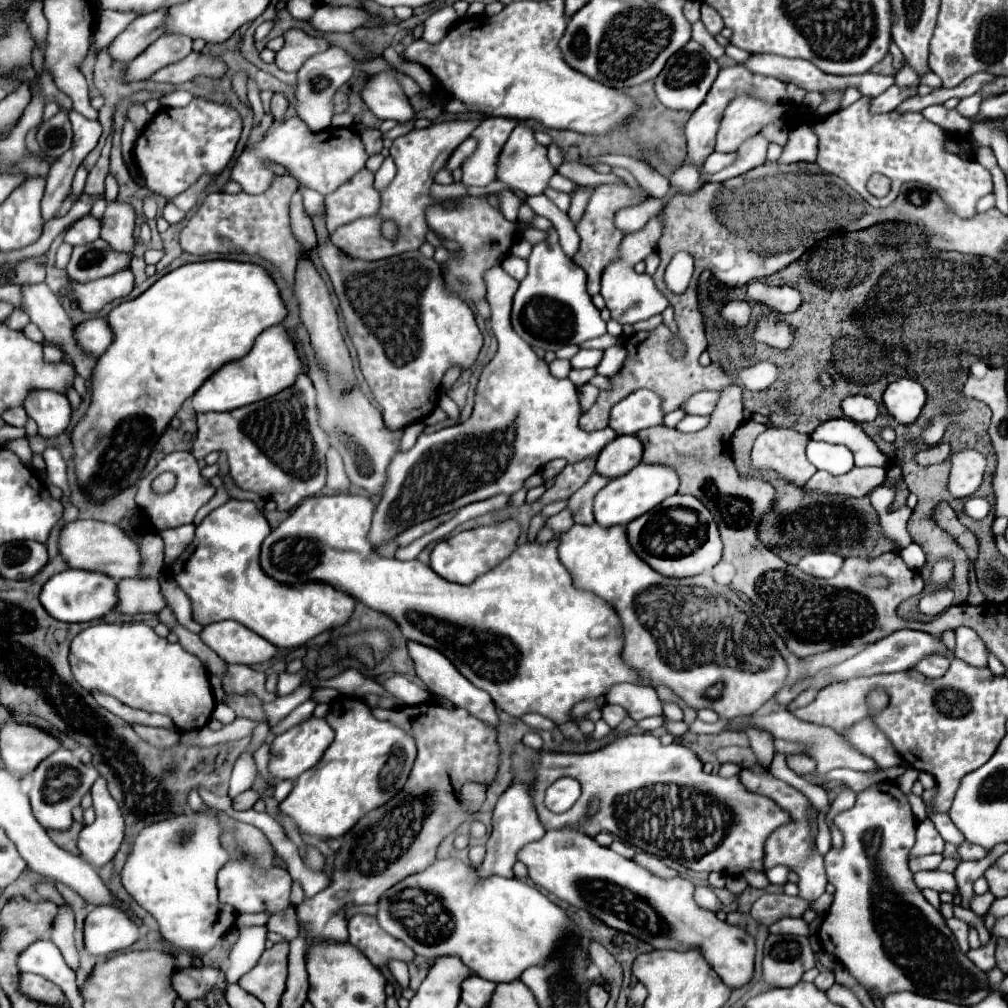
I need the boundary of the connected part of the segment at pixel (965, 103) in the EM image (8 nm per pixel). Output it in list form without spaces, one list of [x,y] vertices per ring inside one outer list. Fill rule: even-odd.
[[[970,95],[970,97],[964,97],[960,103],[958,103],[958,107],[956,107],[956,111],[960,113],[960,115],[964,115],[964,117],[976,117],[978,113],[980,113],[980,103],[982,103],[982,95]]]

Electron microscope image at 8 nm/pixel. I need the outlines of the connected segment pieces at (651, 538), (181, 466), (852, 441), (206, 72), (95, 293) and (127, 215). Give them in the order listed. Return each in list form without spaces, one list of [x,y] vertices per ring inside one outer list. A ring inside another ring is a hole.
[[[676,493],[628,523],[628,539],[640,559],[668,577],[692,577],[710,571],[722,557],[718,525],[708,507],[692,495]]]
[[[178,451],[178,453],[170,453],[166,455],[138,485],[138,495],[136,495],[136,501],[138,501],[138,507],[150,515],[150,523],[156,527],[162,527],[162,529],[168,529],[168,527],[180,527],[184,523],[192,523],[194,521],[194,515],[196,511],[206,505],[214,495],[214,489],[208,485],[208,481],[200,475],[200,469],[196,465],[196,459],[188,453],[188,451]],[[164,471],[170,471],[176,475],[176,485],[166,491],[166,493],[154,493],[152,491],[152,481],[164,473]]]
[[[830,419],[824,421],[814,433],[812,439],[842,443],[852,449],[858,467],[888,467],[888,457],[876,447],[876,443],[862,431],[862,427],[848,419]]]
[[[192,51],[188,57],[184,57],[178,63],[172,63],[160,71],[156,71],[150,79],[158,81],[158,83],[184,83],[190,79],[196,79],[198,75],[204,77],[224,77],[226,73],[226,63],[220,57],[212,57],[212,55],[204,55],[198,51]]]
[[[122,269],[116,275],[108,275],[104,279],[96,279],[92,283],[72,283],[74,295],[82,311],[94,313],[100,311],[106,303],[126,297],[134,287],[134,273],[132,269]]]
[[[110,203],[102,217],[102,233],[100,237],[118,253],[132,255],[136,239],[134,239],[134,211],[126,203]]]

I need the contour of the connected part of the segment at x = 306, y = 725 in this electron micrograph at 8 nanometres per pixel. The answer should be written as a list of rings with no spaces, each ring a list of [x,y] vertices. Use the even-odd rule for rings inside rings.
[[[310,717],[306,721],[302,721],[300,725],[294,725],[292,729],[288,729],[284,735],[276,737],[272,741],[272,747],[270,747],[270,773],[282,781],[282,779],[298,779],[306,769],[312,769],[320,757],[324,755],[324,751],[330,747],[334,739],[334,731],[330,729],[330,725],[324,721],[324,719],[318,719],[318,717]]]

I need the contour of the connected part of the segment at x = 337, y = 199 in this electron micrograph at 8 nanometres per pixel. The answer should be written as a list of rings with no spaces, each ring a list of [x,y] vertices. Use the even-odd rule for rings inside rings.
[[[360,171],[360,175],[354,175],[350,181],[340,185],[332,195],[328,195],[328,233],[334,233],[340,225],[348,221],[378,213],[380,193],[372,187],[372,177],[362,173],[370,171]]]

